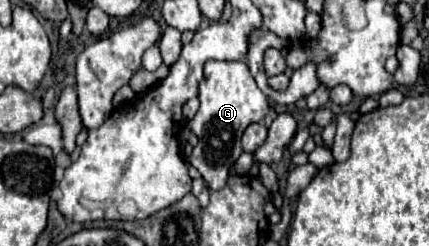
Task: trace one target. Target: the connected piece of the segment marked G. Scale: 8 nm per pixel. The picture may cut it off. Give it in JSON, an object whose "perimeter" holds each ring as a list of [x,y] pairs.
{"perimeter":[[[207,61],[205,77],[199,83],[199,101],[201,107],[197,115],[191,119],[191,131],[197,135],[199,143],[193,149],[189,163],[199,169],[209,189],[217,191],[227,183],[229,167],[243,153],[241,135],[247,125],[261,121],[269,111],[269,101],[263,91],[257,87],[255,79],[247,71],[247,63],[243,61]]]}

